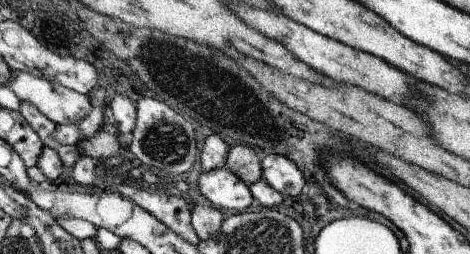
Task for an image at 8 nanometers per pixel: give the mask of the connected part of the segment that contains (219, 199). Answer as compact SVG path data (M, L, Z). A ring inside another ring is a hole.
M228 168L204 171L198 182L200 192L217 208L242 212L254 200L249 185Z

